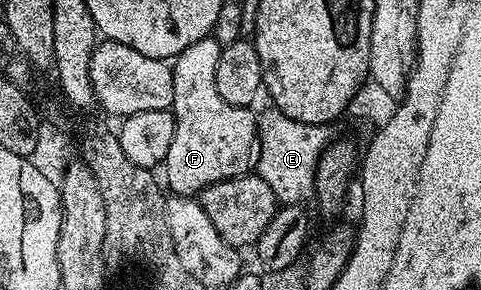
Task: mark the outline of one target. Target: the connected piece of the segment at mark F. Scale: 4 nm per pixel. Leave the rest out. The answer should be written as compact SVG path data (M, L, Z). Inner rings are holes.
M216 36L204 37L199 39L199 43L191 43L191 47L179 54L171 65L171 112L177 126L163 162L163 181L168 192L179 197L200 195L208 185L244 177L257 167L261 146L257 134L257 113L252 108L227 103L227 99L220 97L215 88L215 66L219 64L221 47Z

